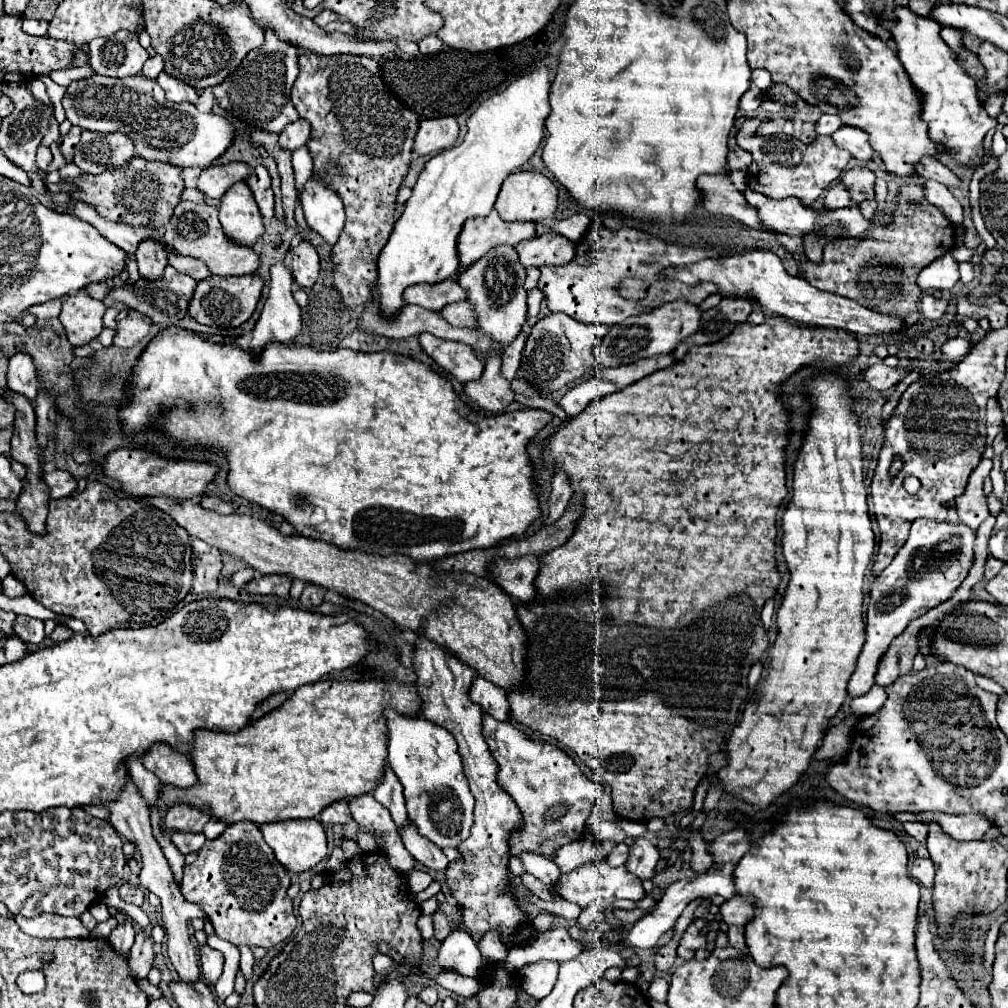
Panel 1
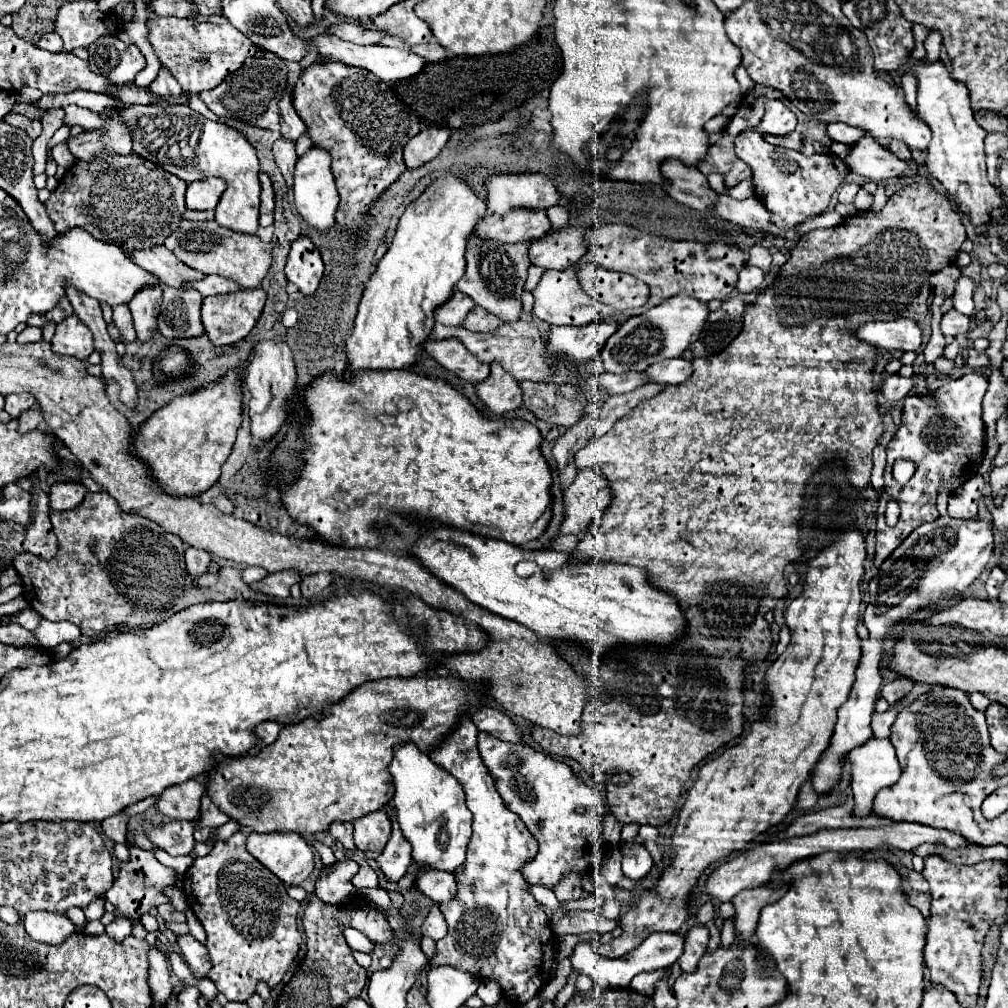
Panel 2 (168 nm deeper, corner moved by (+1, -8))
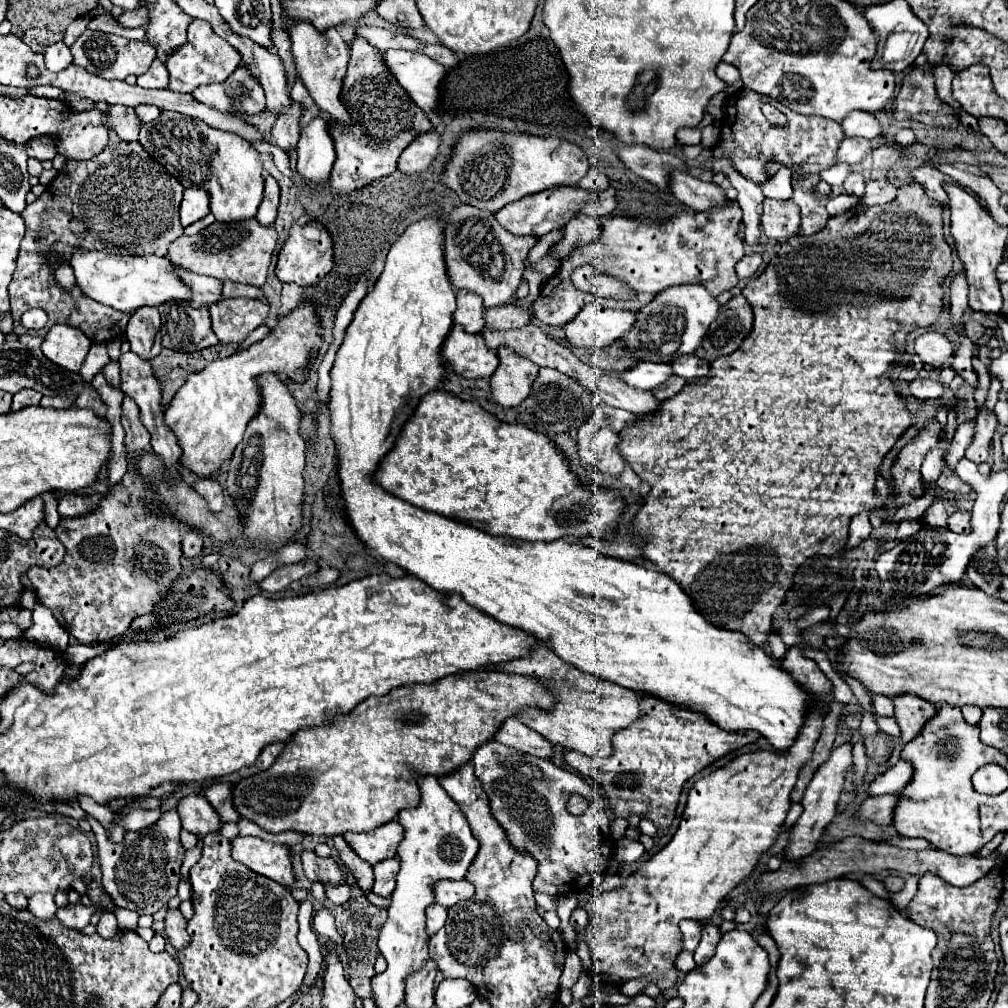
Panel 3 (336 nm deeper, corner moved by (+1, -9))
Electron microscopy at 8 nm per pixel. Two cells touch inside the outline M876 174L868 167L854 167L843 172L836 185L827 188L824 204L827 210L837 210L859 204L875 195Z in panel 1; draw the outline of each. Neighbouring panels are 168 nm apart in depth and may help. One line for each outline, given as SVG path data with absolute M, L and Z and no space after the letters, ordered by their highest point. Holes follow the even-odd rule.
M854 167L843 172L840 181L849 189L853 204L859 204L875 195L876 174L868 167Z
M841 181L827 188L824 204L827 210L837 210L853 204L849 189Z

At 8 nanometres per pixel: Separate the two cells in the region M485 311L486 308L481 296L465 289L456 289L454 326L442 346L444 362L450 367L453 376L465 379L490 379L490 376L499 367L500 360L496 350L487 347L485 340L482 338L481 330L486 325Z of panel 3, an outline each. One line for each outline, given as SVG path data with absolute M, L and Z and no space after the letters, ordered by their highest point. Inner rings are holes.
M456 289L454 324L463 327L469 334L480 334L486 325L485 311L481 296L465 289Z
M457 324L442 346L442 356L451 374L465 379L490 379L500 364L496 350L487 347L482 333L469 334Z

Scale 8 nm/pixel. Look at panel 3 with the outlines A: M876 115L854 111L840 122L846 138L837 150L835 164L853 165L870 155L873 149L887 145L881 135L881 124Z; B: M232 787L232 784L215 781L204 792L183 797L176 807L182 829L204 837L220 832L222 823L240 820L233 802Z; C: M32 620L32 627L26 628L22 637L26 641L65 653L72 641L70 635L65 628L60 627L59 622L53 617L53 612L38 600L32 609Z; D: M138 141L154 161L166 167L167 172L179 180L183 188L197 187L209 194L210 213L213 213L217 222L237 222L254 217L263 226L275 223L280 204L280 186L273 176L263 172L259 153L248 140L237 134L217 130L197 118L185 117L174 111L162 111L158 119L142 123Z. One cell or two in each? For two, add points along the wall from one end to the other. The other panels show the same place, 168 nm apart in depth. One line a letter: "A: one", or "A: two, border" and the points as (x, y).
A: two, border (880, 136), (870, 139), (861, 136), (846, 137)
B: two, border (203, 792), (202, 795), (220, 816), (222, 822)
C: one
D: two, border (265, 174), (263, 176), (262, 198), (254, 217)

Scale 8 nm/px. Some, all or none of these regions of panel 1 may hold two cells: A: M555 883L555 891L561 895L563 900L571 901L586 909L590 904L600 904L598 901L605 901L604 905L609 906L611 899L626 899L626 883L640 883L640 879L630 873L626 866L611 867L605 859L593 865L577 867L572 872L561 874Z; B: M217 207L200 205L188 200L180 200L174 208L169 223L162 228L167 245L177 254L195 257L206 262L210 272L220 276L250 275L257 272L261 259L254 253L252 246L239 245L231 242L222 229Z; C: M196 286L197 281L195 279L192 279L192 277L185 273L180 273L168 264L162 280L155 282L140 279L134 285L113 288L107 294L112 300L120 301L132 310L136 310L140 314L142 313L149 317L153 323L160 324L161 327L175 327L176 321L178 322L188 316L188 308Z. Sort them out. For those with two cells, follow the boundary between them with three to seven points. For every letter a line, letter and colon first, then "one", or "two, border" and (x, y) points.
A: one
B: one
C: one

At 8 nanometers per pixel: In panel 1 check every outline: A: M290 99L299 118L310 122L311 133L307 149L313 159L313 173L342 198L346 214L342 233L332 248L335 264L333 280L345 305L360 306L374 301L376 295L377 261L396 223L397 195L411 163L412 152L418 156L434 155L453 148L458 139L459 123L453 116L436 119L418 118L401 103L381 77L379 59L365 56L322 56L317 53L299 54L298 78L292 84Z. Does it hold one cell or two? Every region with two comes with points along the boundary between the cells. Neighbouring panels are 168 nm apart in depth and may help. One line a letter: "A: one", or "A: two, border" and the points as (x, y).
A: two, border (421, 120), (413, 136), (413, 150)

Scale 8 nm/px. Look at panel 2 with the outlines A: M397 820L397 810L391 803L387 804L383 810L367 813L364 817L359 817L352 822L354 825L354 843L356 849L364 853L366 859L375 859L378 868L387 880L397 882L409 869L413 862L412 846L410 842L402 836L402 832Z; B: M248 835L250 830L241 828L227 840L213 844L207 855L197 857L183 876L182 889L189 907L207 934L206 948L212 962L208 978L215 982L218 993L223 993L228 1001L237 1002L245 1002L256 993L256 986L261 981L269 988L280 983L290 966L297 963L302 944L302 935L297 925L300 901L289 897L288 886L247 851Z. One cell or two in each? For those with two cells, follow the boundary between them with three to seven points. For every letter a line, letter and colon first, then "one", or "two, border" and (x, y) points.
A: two, border (381, 810), (390, 820), (391, 832), (384, 848), (375, 859)
B: one

